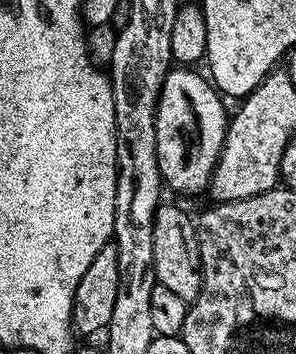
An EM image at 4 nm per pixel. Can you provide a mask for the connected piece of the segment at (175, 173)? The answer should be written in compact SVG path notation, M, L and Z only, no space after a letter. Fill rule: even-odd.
M173 67L165 75L165 82L157 100L157 118L155 119L157 158L161 180L168 188L170 185L177 193L204 194L209 188L209 179L213 175L213 168L217 165L225 142L227 112L225 113L225 105L221 102L220 95L199 74L193 72L197 71L189 67Z

